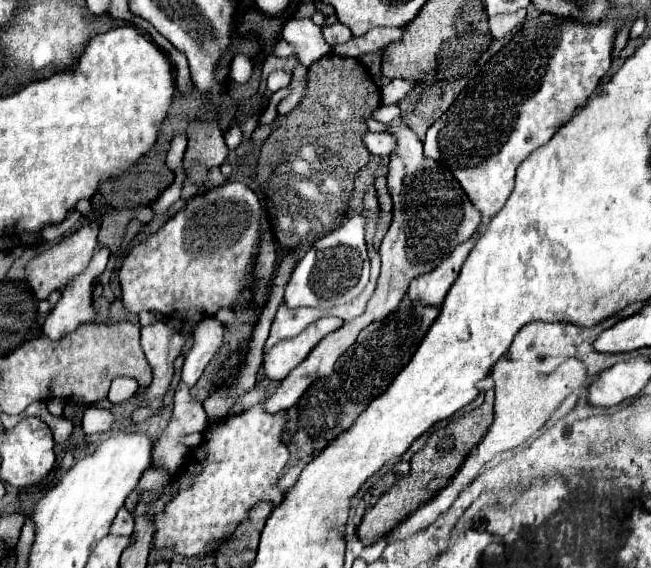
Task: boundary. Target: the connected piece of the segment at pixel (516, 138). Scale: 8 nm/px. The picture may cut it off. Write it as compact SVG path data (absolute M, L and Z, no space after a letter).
M541 13L541 15L533 17L533 19L527 19L527 21L523 23L521 31L519 31L495 57L491 57L491 61L483 67L483 71L467 85L467 89L465 89L463 93L459 93L459 97L457 97L457 99L453 101L453 105L445 111L445 115L427 129L427 137L425 137L425 141L423 141L423 145L425 145L423 155L429 157L429 159L435 159L435 161L439 161L439 163L443 163L443 165L455 175L455 179L457 179L459 185L463 187L465 195L469 197L469 201L471 201L473 207L481 213L483 219L491 219L493 215L497 215L497 213L503 209L505 201L509 199L509 195L511 195L511 191L513 191L513 179L515 179L517 167L519 167L535 149L543 147L543 145L555 135L555 131L557 131L563 123L567 123L567 121L571 119L571 115L573 115L573 111L575 111L577 107L583 107L583 105L587 103L587 99L591 97L591 93L597 89L599 81L605 77L605 73L607 73L609 67L611 67L611 49L613 49L613 39L615 39L615 35L617 35L617 21L615 21L615 19L601 21L601 23L597 23L597 25L583 25L583 23L575 21L575 19L563 19L563 17L555 17L555 15L549 15L549 13Z

